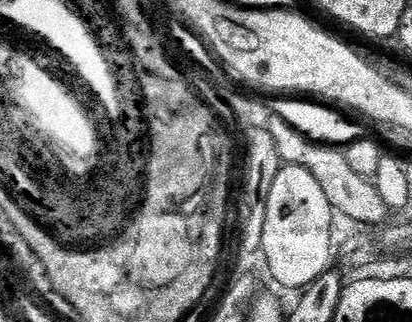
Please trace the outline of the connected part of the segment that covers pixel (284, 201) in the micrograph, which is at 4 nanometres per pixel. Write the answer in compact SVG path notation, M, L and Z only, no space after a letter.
M282 164L271 184L270 194L266 201L266 219L263 222L263 235L260 252L265 253L265 261L269 264L269 273L285 289L304 290L315 279L330 272L334 260L333 218L335 212L329 205L327 196L319 187L315 176L302 166Z

